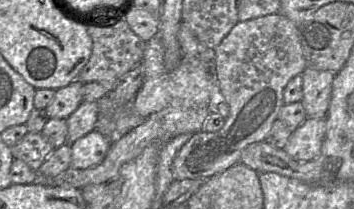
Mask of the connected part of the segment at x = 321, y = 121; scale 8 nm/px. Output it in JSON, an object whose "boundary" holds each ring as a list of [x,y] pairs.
{"boundary":[[[306,118],[288,138],[283,148],[294,160],[310,161],[319,156],[325,137],[325,118]]]}

